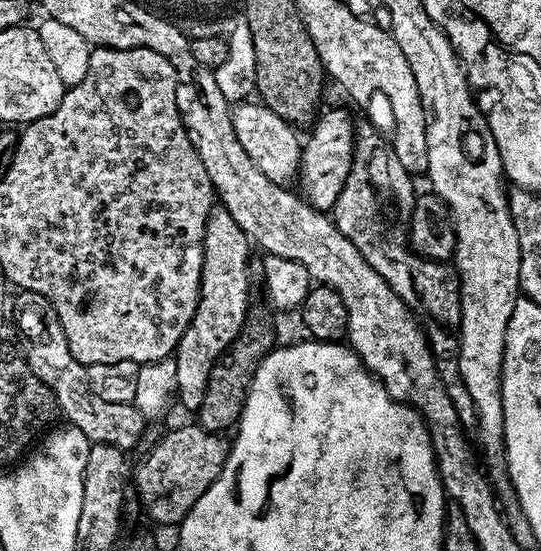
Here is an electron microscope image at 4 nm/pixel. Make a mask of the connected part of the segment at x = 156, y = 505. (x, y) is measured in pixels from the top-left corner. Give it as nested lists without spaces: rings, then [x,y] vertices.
[[[198,424],[172,430],[140,462],[136,470],[136,494],[144,510],[156,522],[175,527],[184,521],[194,504],[214,484],[226,464],[230,449],[227,437],[204,430]]]

